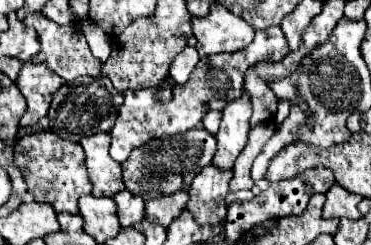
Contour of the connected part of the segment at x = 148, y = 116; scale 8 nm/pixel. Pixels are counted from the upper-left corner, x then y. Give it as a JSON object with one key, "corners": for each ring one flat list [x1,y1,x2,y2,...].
{"corners":[[267,28,261,32,255,32,255,40,249,44,249,48,243,48,241,52,231,54,213,54,205,56,197,62,195,70,189,76,189,82,185,86,177,86,173,90,173,98,169,102,161,100,157,96,157,88,143,88,143,90,125,90,125,102,119,110,117,124,113,126,111,134,111,156,117,162,123,162,129,158,129,154,163,136,183,134,187,130,193,130,201,124,203,116,211,110,223,110,231,100,237,100,243,96,243,80,247,68,251,68,257,62,277,62,283,60,283,56,289,52,285,44,285,36,281,28]]}

